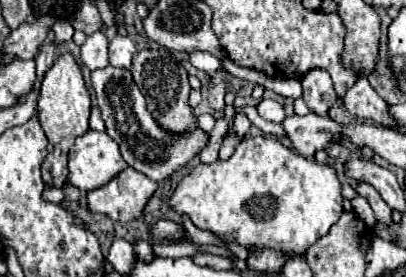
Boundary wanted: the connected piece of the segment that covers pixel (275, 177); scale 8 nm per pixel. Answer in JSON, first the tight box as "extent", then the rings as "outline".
{"extent":[170,136,344,254],"outline":[[[250,136],[238,144],[228,160],[200,164],[184,176],[170,198],[170,206],[178,210],[178,214],[188,214],[198,228],[210,230],[224,240],[236,240],[240,246],[268,246],[284,254],[304,254],[344,212],[340,192],[342,184],[332,164],[318,164],[296,154],[276,136]]]}

